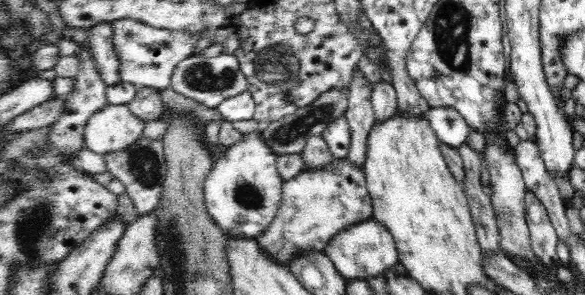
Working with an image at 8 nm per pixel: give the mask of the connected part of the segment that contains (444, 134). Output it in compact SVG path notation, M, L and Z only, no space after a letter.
M450 106L432 108L428 112L428 120L438 140L455 149L468 138L470 126L458 109Z

